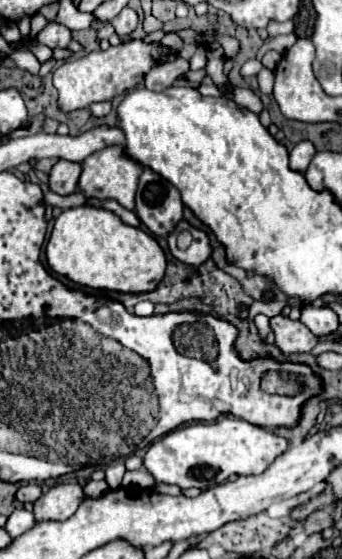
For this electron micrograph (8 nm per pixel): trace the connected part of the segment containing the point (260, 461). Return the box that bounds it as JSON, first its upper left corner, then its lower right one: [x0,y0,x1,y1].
[143,417,287,489]

